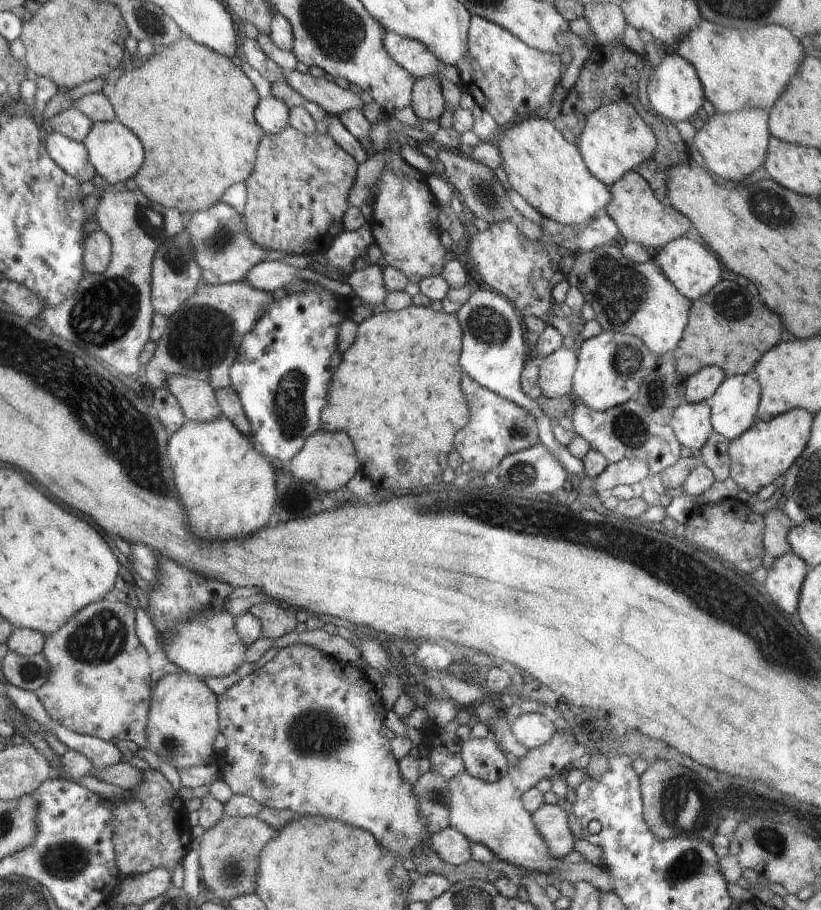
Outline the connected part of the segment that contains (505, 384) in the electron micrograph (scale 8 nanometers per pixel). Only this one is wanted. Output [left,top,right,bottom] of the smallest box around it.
[456,288,586,476]

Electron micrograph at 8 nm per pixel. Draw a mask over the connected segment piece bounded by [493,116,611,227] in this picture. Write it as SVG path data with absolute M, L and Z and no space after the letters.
M529 116L498 131L493 140L502 152L512 190L536 208L541 217L576 227L592 220L610 202L609 187L592 176L577 146L567 142L550 120Z

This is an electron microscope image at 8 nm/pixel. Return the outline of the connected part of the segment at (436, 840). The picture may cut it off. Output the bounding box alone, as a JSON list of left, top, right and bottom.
[428,827,471,866]

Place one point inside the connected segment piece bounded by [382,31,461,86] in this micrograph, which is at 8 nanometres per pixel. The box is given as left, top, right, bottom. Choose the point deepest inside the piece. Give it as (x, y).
(415, 58)

